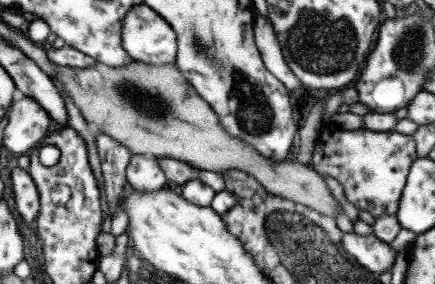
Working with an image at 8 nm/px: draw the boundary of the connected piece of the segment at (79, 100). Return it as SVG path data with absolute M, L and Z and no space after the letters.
M103 62L91 66L91 68L73 68L73 66L57 66L57 72L53 74L63 88L67 90L69 98L73 100L75 108L81 112L87 124L95 124L97 130L105 136L111 136L121 146L129 148L133 154L155 154L157 158L175 158L181 162L187 162L195 170L211 172L211 174L223 174L229 170L247 172L265 192L271 192L273 196L297 202L301 206L307 206L323 216L335 218L341 212L339 202L329 194L323 178L315 174L309 166L297 164L297 162L269 162L269 158L259 156L251 146L233 140L223 132L223 124L219 124L219 116L211 112L211 104L207 104L199 90L183 76L183 72L177 68L177 64L145 64L145 62L133 62L127 66L107 66Z

